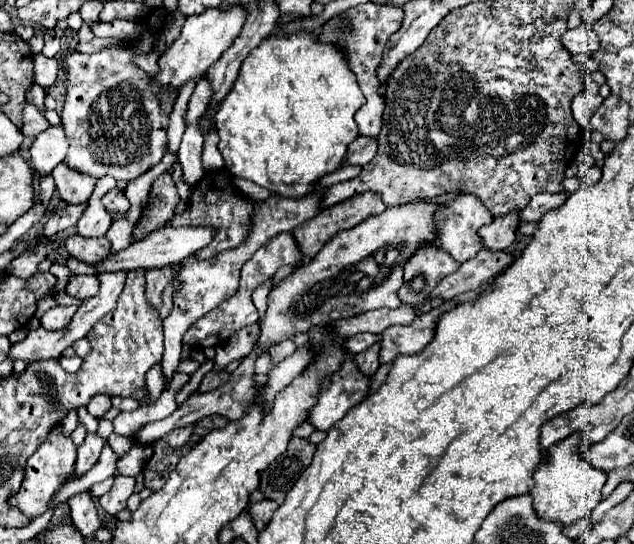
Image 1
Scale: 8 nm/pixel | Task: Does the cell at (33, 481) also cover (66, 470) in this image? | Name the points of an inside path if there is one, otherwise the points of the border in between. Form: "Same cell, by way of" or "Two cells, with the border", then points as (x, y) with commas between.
Same cell, by way of (58, 471)

